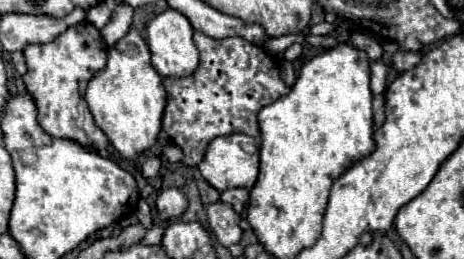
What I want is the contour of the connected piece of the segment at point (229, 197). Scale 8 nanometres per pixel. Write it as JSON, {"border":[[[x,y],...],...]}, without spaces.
{"border":[[[229,188],[229,190],[221,192],[221,202],[231,204],[237,214],[243,212],[247,200],[249,200],[249,192],[245,188]]]}

